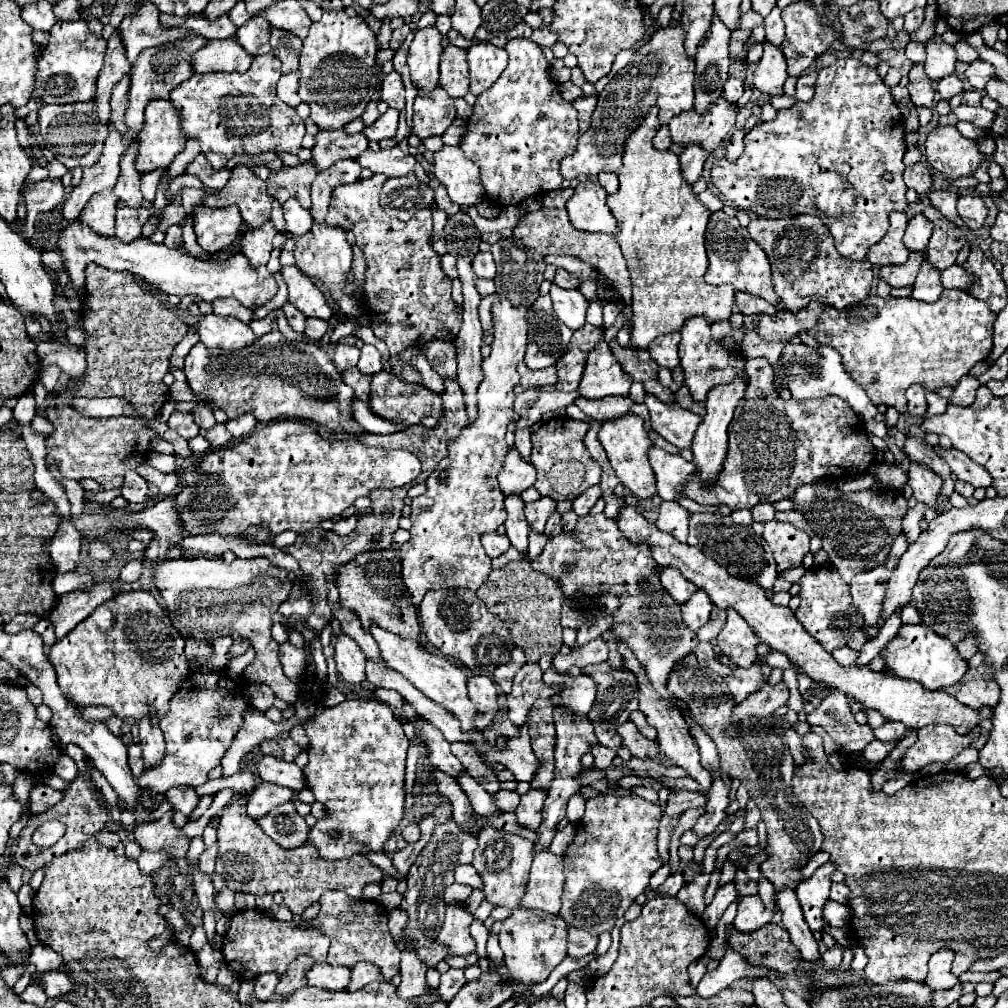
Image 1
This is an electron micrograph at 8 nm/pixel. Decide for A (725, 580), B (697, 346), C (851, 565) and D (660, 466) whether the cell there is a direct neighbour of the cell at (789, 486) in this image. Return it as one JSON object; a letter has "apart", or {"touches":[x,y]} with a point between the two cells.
{"A":"apart","B":{"touches":[747,372]},"C":{"touches":[804,485]},"D":{"touches":[684,483]}}

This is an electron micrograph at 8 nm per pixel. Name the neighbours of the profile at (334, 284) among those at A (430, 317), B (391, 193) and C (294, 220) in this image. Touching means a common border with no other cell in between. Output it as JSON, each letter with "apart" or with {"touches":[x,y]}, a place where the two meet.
{"A":{"touches":[335,224]},"B":"apart","C":{"touches":[305,234]}}

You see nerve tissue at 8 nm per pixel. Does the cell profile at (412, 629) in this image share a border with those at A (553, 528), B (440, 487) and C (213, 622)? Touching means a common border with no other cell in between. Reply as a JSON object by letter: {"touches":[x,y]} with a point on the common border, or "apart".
{"A":"apart","B":{"touches":[403,583]},"C":"apart"}

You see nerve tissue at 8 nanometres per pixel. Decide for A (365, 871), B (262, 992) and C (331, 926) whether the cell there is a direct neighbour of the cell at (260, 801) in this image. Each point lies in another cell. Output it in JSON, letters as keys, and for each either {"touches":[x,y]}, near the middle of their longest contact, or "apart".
{"A":{"touches":[252,817]},"B":"apart","C":"apart"}

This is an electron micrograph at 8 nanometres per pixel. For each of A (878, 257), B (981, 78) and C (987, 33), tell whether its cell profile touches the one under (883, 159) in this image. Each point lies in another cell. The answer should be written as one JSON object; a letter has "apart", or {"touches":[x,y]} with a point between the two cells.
{"A":{"touches":[885,232]},"B":"apart","C":"apart"}

